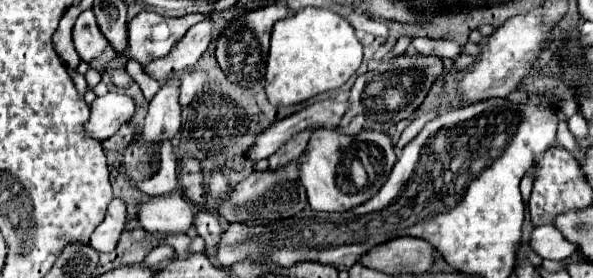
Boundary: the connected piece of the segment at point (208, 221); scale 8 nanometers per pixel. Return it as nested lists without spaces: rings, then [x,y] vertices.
[[[199,211],[199,213],[197,213],[195,225],[197,225],[197,233],[199,233],[199,235],[205,239],[205,243],[207,243],[207,257],[209,257],[209,261],[213,261],[213,259],[215,259],[215,257],[213,257],[215,245],[217,245],[217,241],[219,241],[219,235],[223,233],[223,225],[221,225],[221,221],[219,221],[215,215],[211,215],[211,213],[207,213],[207,211]]]

